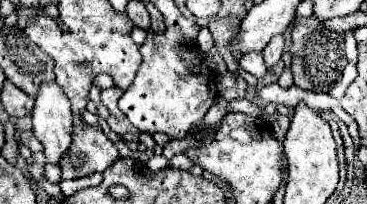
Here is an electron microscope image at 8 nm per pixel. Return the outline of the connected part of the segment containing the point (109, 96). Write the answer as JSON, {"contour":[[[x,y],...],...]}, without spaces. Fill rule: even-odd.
{"contour":[[[110,87],[110,89],[102,89],[100,99],[102,99],[102,105],[106,105],[108,111],[110,111],[114,117],[124,119],[124,115],[122,115],[120,109],[118,109],[118,99],[120,99],[120,95],[122,95],[122,89],[118,89],[118,87]]]}

